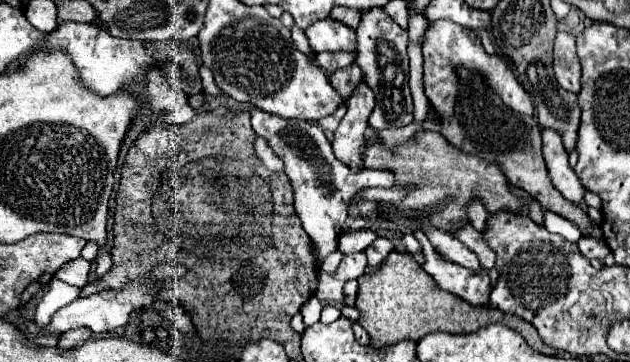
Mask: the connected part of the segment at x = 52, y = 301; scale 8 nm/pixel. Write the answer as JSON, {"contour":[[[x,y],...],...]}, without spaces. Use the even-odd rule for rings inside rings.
{"contour":[[[52,279],[50,285],[48,285],[46,295],[42,297],[42,301],[40,301],[38,307],[36,307],[36,319],[34,319],[36,325],[38,325],[40,329],[44,329],[46,323],[52,321],[52,315],[54,315],[60,307],[64,307],[66,303],[70,303],[72,299],[76,299],[78,293],[80,293],[78,287],[72,287],[72,285],[64,283],[64,281]]]}

